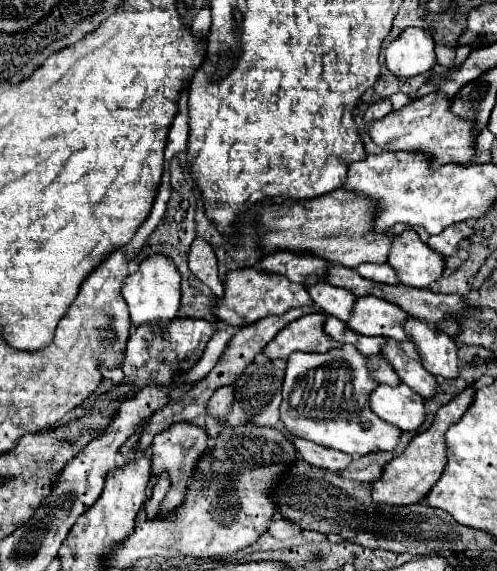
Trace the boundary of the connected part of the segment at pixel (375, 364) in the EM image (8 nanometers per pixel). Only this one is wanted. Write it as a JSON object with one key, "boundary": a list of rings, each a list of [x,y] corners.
{"boundary":[[[382,354],[370,358],[370,370],[372,370],[376,382],[380,382],[380,384],[388,384],[388,386],[398,386],[400,384],[398,374],[394,374],[392,366],[382,358]]]}

